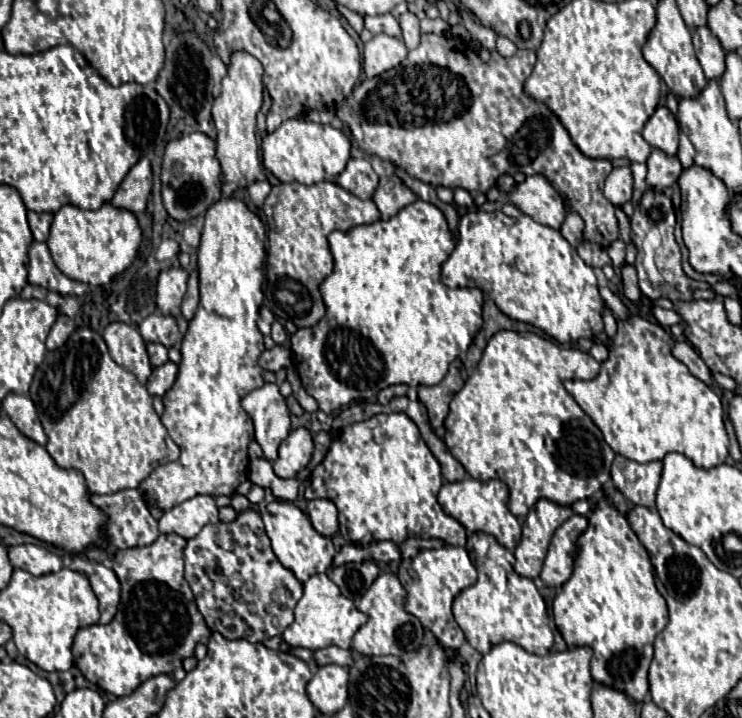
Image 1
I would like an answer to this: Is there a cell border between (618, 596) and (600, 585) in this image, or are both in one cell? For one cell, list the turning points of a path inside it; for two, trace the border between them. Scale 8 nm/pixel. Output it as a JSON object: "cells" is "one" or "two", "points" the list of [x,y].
{"cells":"one","points":[[608,594]]}

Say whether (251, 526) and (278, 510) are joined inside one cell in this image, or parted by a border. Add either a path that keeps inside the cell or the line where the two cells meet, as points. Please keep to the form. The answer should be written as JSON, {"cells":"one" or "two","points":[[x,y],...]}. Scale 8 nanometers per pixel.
{"cells":"two","points":[[261,511],[264,528],[269,536],[273,553],[303,584]]}

